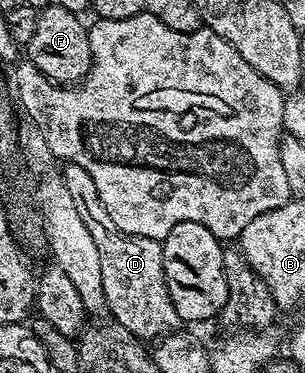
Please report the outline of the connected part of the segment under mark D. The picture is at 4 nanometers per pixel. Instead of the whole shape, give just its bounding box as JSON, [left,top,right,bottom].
[63,165,179,340]

